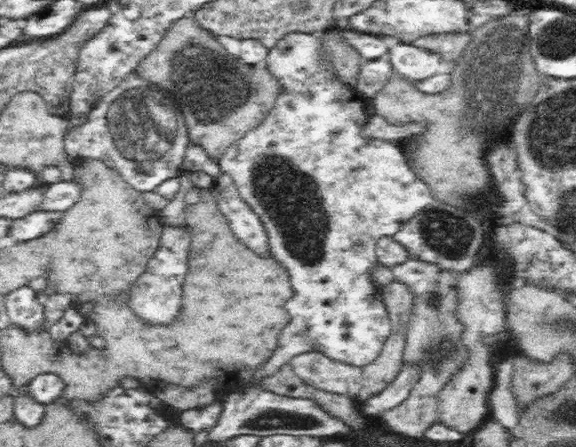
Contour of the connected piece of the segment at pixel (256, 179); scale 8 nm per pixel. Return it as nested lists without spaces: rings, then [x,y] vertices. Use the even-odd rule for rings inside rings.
[[[293,32],[283,36],[283,39],[273,48],[263,62],[267,72],[275,78],[279,84],[279,93],[275,97],[275,103],[263,123],[255,126],[242,138],[234,141],[220,157],[218,166],[227,175],[230,175],[238,185],[241,197],[249,203],[255,213],[261,218],[269,236],[269,245],[273,251],[273,257],[279,261],[279,265],[289,273],[291,277],[291,287],[293,287],[293,297],[285,303],[287,313],[291,315],[289,327],[281,333],[279,347],[275,351],[274,357],[267,363],[267,367],[256,375],[257,378],[271,376],[277,369],[288,364],[293,357],[302,353],[321,352],[333,363],[347,365],[361,369],[366,365],[372,364],[381,349],[385,345],[388,337],[393,333],[393,327],[387,313],[385,303],[383,303],[383,286],[372,278],[372,269],[377,264],[376,243],[381,237],[392,237],[419,212],[426,210],[427,207],[435,207],[437,199],[431,193],[430,185],[424,182],[408,164],[408,159],[402,151],[400,143],[382,139],[367,137],[365,127],[371,119],[370,100],[363,96],[353,86],[340,80],[334,59],[334,53],[326,47],[322,34],[314,35],[308,33]]]

